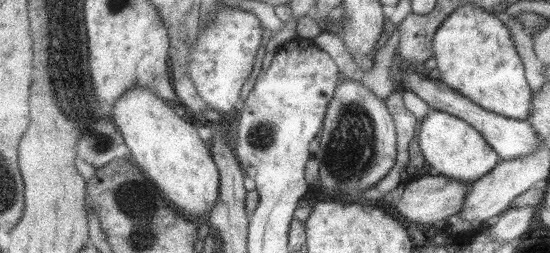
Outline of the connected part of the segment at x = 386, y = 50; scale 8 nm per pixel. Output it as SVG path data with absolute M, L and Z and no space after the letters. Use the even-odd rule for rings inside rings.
M396 26L391 38L376 51L371 68L366 71L364 78L361 80L364 86L384 100L394 90L389 74L399 40L399 29Z

